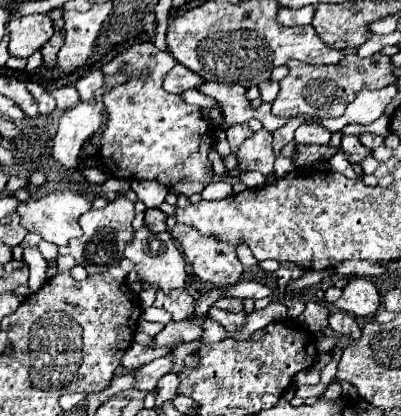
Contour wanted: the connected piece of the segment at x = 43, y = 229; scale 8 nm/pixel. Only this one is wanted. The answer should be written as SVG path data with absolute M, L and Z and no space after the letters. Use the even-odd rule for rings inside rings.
M70 187L70 189L62 189L62 191L54 191L38 201L24 201L18 205L18 213L22 217L22 227L28 229L30 233L38 233L42 235L44 241L54 243L54 245L66 245L70 239L80 237L80 225L78 219L80 215L84 215L84 211L92 209L92 201L90 195L84 195L84 191L80 191L80 187Z

